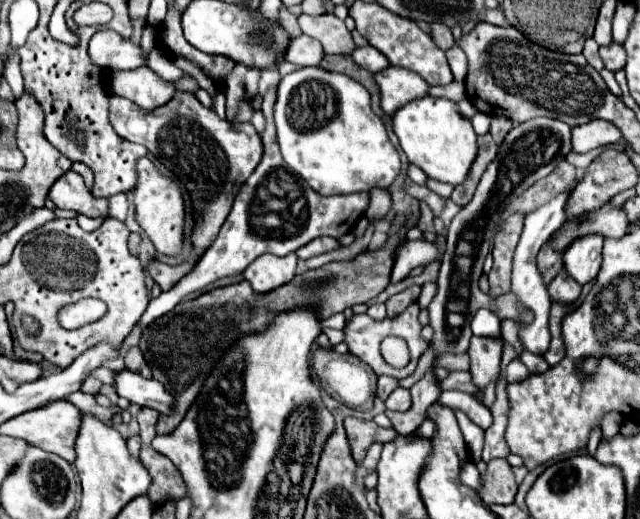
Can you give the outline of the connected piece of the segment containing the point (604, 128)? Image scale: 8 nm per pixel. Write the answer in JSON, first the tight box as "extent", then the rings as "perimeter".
{"extent":[572,119,622,153],"perimeter":[[[594,119],[586,125],[578,125],[572,129],[572,147],[576,153],[588,153],[598,147],[620,143],[620,139],[622,133],[610,121],[602,119]]]}

